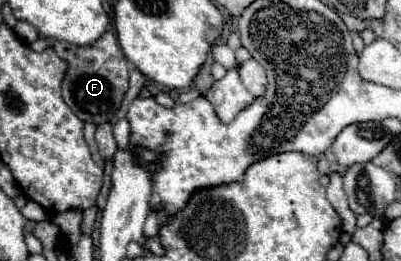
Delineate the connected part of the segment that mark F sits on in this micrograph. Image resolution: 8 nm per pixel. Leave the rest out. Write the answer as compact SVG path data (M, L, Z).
M112 30L104 32L96 42L88 46L76 46L64 40L56 40L54 46L56 54L64 58L68 64L66 76L62 80L62 98L68 108L82 120L94 126L114 122L116 112L122 104L122 98L128 90L128 60L118 46L118 40Z

